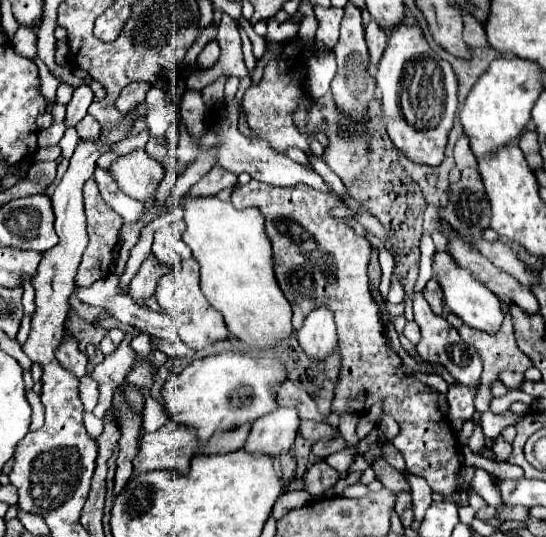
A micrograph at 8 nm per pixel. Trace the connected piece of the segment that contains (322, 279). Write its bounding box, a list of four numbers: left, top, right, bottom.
[231,180,461,494]

